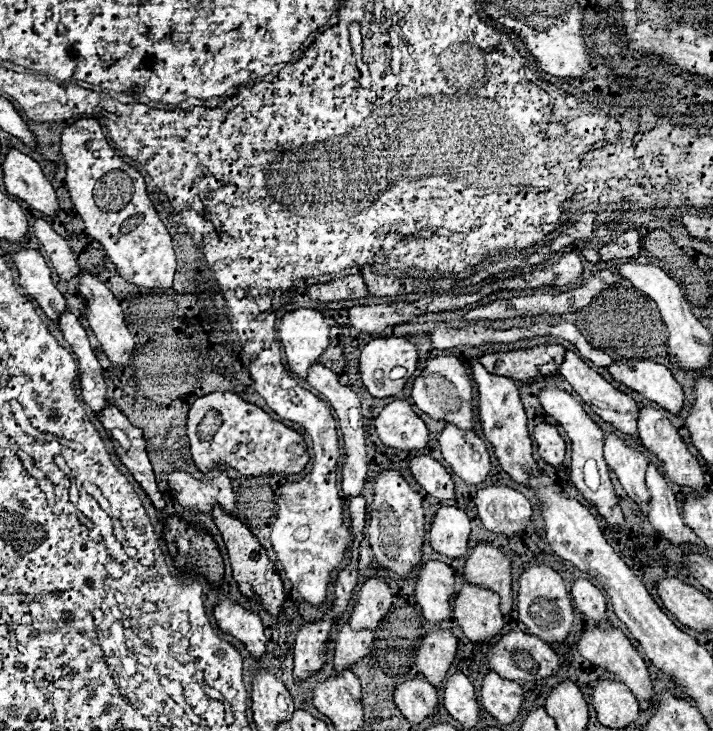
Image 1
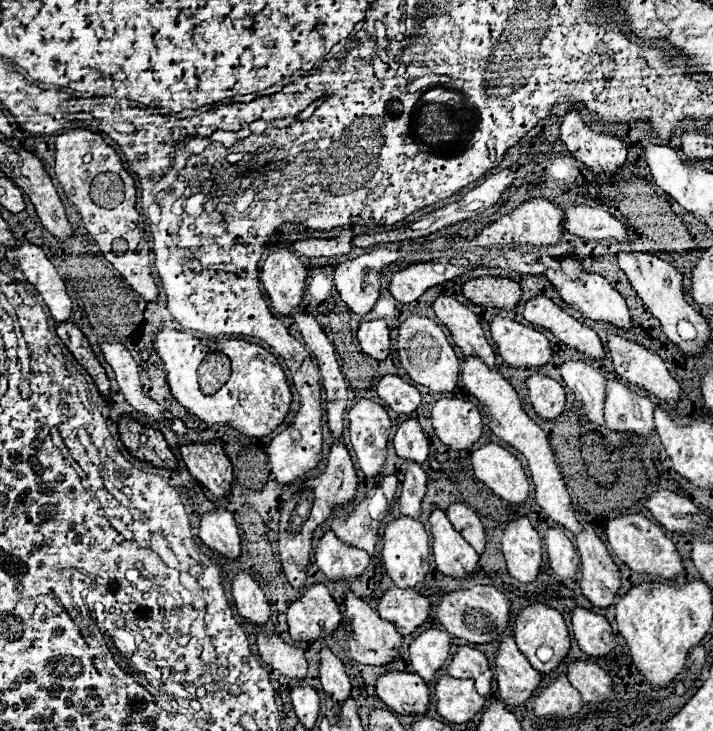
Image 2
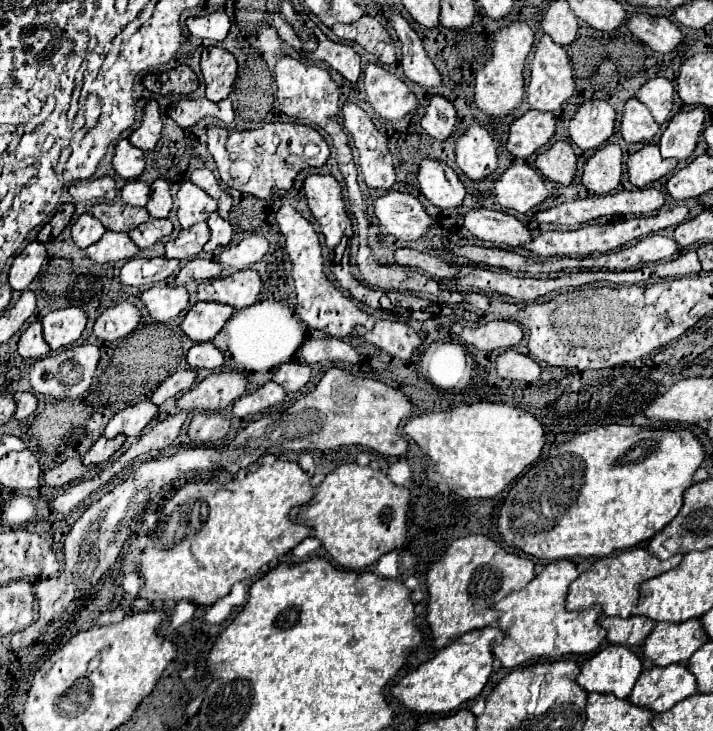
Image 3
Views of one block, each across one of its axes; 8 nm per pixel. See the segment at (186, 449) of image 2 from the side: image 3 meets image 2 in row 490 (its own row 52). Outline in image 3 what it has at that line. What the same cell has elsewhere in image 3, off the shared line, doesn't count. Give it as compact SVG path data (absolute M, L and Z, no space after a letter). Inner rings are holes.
M210 46L204 50L200 64L206 80L206 98L212 102L220 102L228 98L238 74L236 58L224 48Z

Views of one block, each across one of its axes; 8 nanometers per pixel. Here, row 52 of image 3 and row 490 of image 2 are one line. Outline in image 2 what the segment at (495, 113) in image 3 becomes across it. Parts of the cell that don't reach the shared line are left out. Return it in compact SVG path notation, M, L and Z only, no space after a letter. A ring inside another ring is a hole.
M486 444L472 454L472 468L478 480L482 480L496 496L508 502L524 502L530 486L522 464L502 446Z

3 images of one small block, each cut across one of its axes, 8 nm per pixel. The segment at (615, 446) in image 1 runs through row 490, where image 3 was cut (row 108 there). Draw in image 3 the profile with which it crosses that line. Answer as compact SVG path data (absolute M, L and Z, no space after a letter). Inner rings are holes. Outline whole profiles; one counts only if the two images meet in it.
M630 98L626 102L626 110L622 116L622 138L628 144L636 142L650 142L658 134L660 126L654 122L650 110L636 98Z

